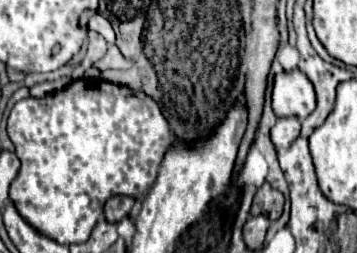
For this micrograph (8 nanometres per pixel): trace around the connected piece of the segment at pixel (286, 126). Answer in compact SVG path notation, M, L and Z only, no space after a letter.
M294 116L278 118L278 122L270 130L270 138L278 150L290 146L298 138L298 134L300 134L300 122Z

